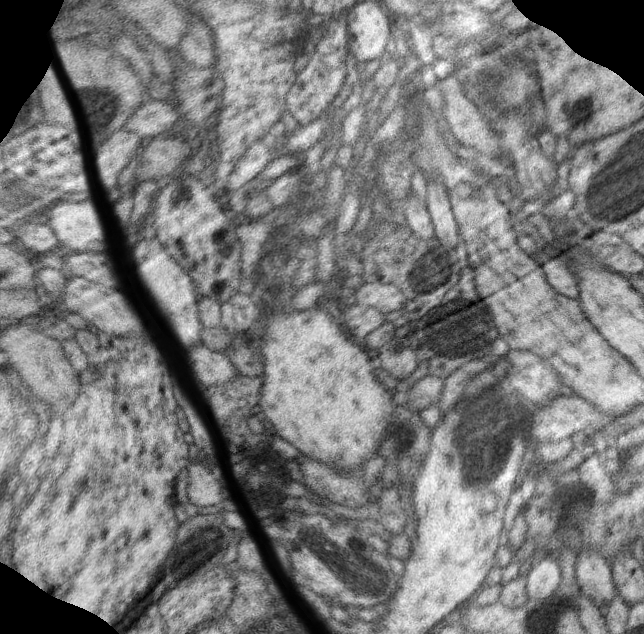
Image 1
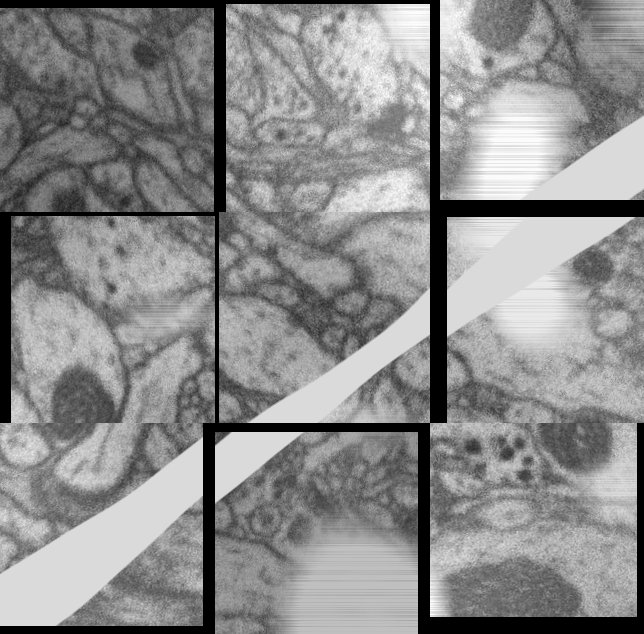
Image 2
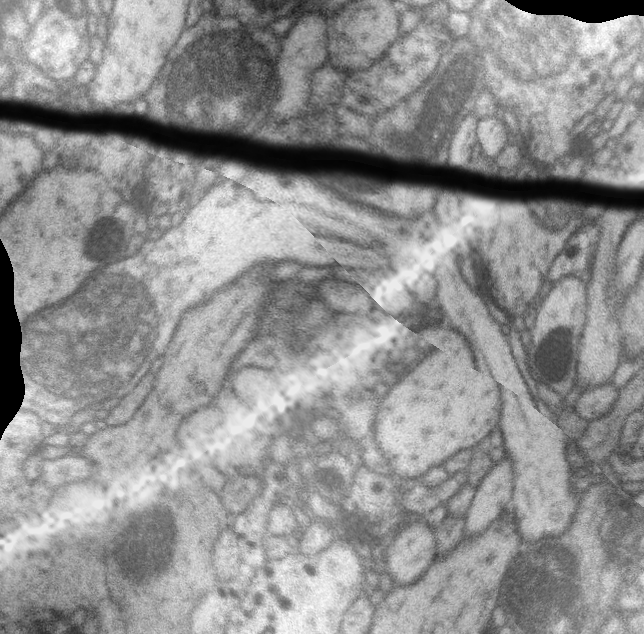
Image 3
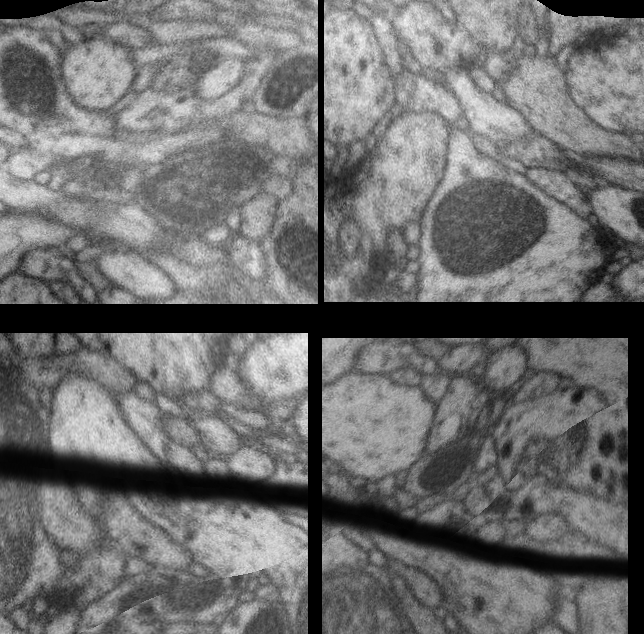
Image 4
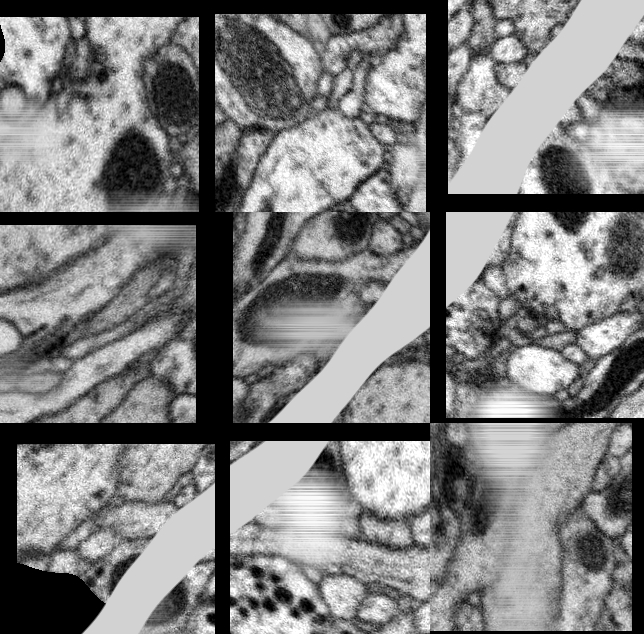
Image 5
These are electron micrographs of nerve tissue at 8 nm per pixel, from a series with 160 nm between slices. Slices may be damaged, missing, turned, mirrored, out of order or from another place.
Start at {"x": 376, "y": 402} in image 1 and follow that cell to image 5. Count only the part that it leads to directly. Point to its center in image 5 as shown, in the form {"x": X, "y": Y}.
{"x": 400, "y": 413}

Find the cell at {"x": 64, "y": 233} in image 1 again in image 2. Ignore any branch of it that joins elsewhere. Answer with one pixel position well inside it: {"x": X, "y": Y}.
{"x": 613, "y": 323}

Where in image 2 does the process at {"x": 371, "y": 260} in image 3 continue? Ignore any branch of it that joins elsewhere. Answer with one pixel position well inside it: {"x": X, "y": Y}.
{"x": 161, "y": 453}

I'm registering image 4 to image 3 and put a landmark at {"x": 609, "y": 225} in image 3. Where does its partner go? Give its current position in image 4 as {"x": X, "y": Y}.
{"x": 512, "y": 159}

